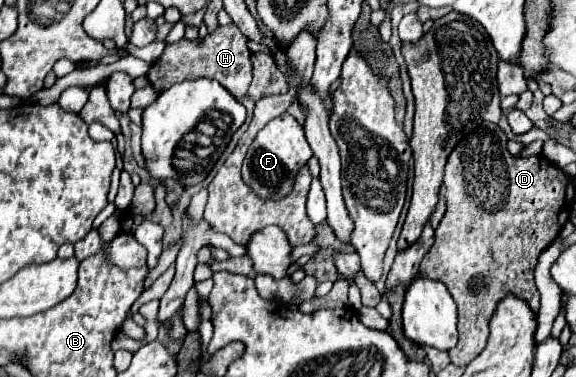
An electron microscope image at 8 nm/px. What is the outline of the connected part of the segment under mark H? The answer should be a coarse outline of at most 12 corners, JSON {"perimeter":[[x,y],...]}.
{"perimeter":[[219,26],[167,44],[147,80],[215,78],[237,100],[253,80],[249,38]]}

